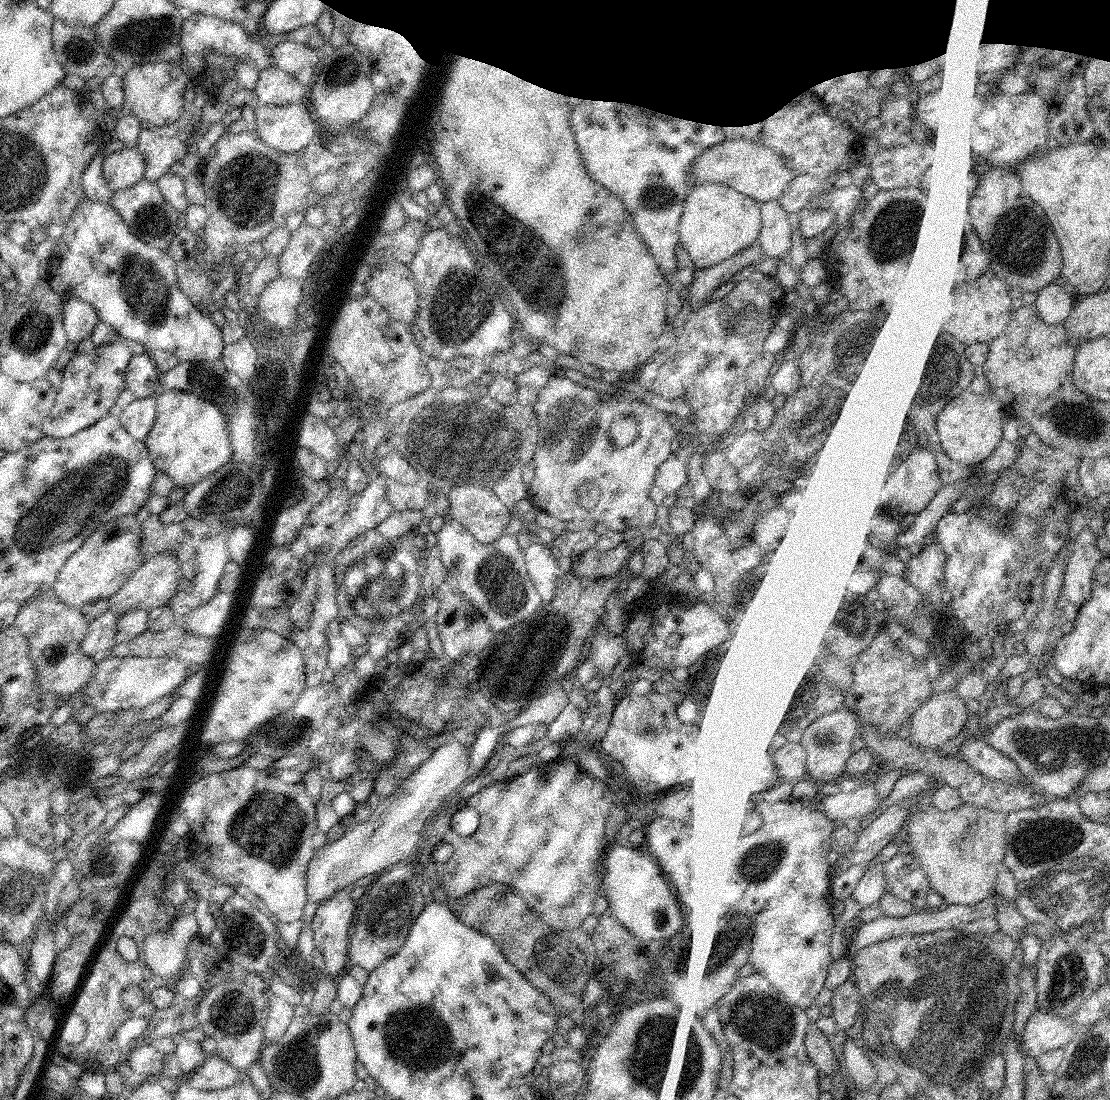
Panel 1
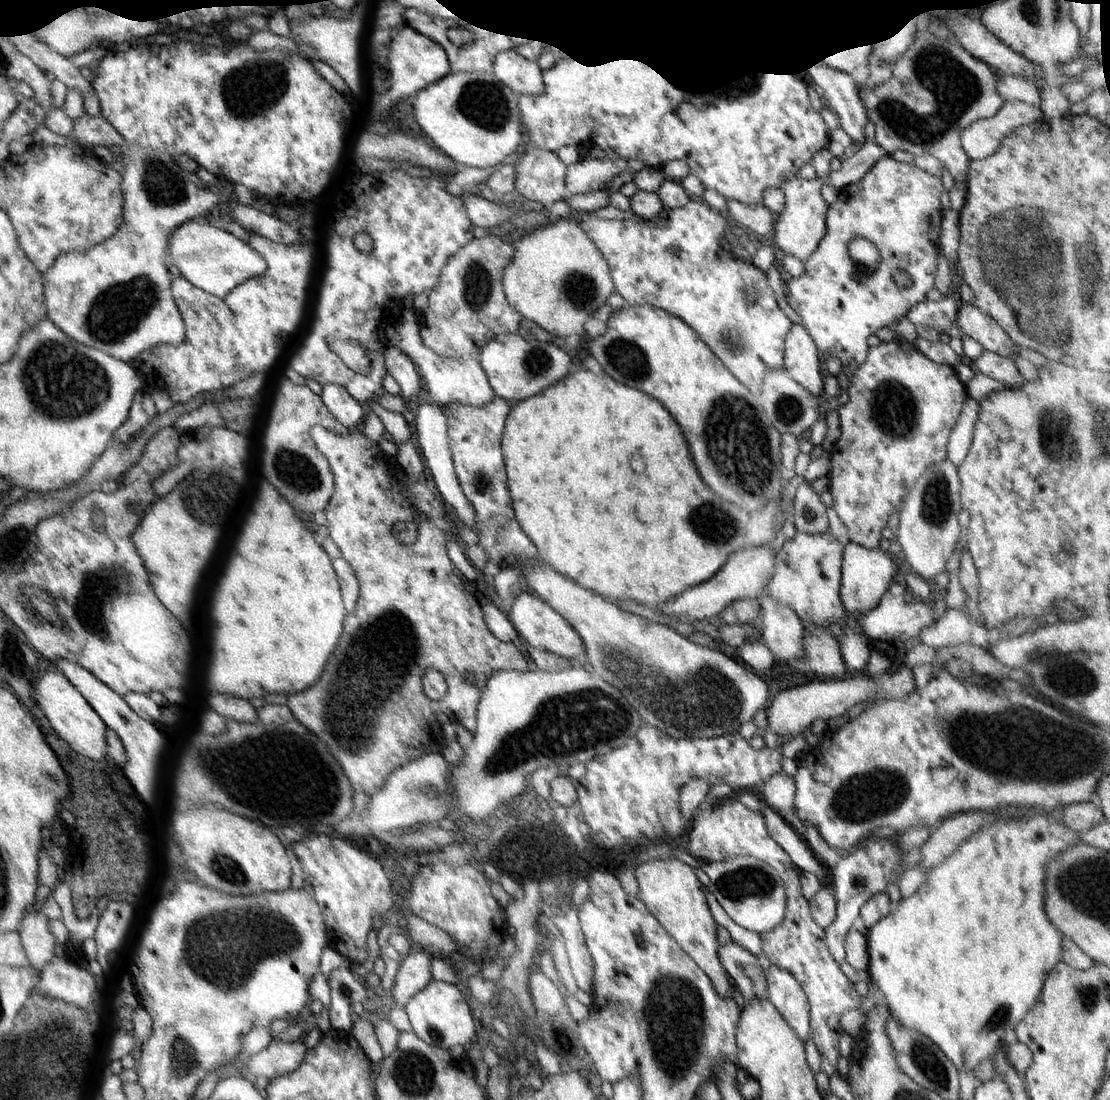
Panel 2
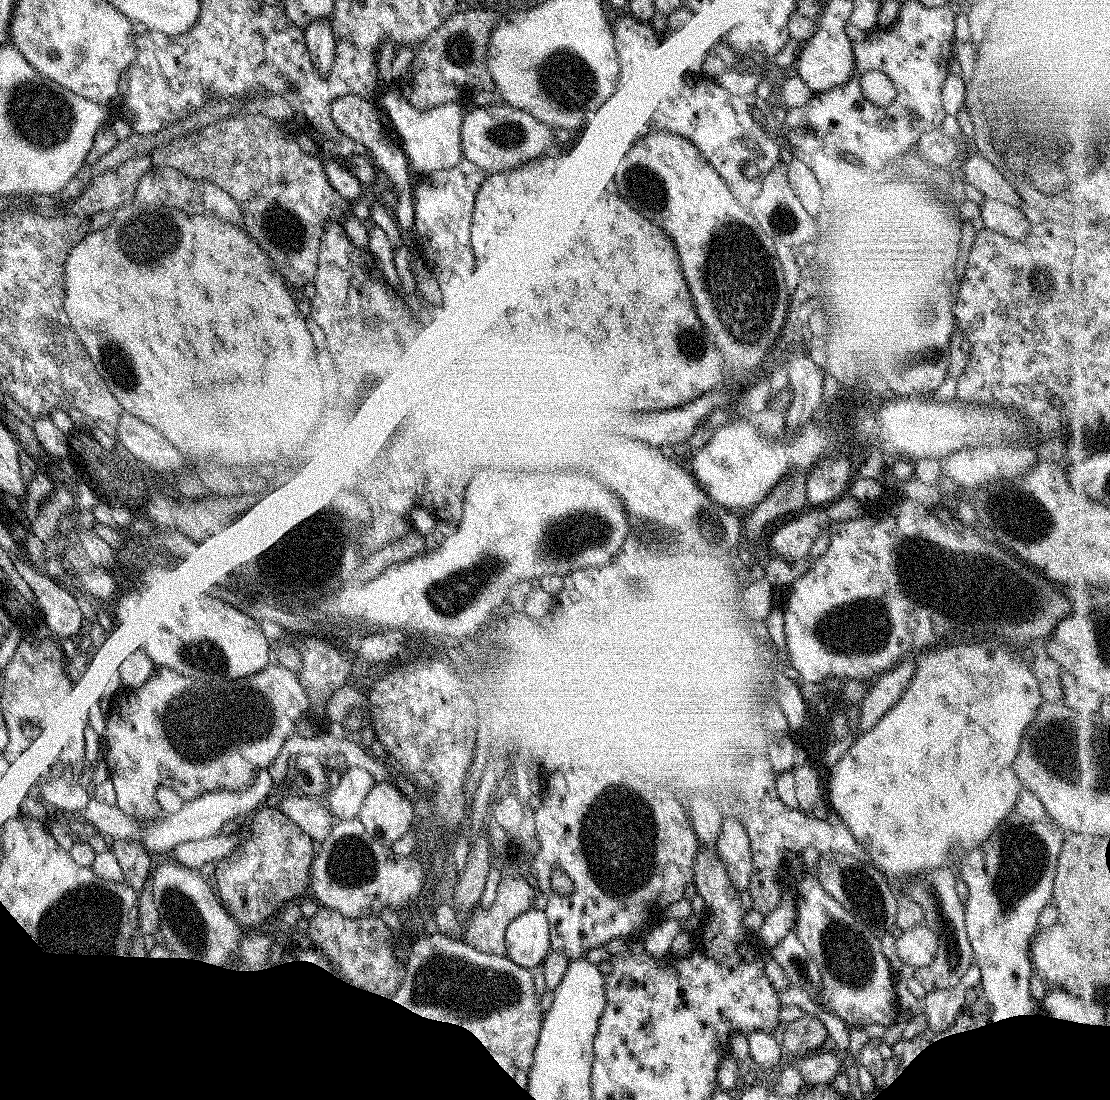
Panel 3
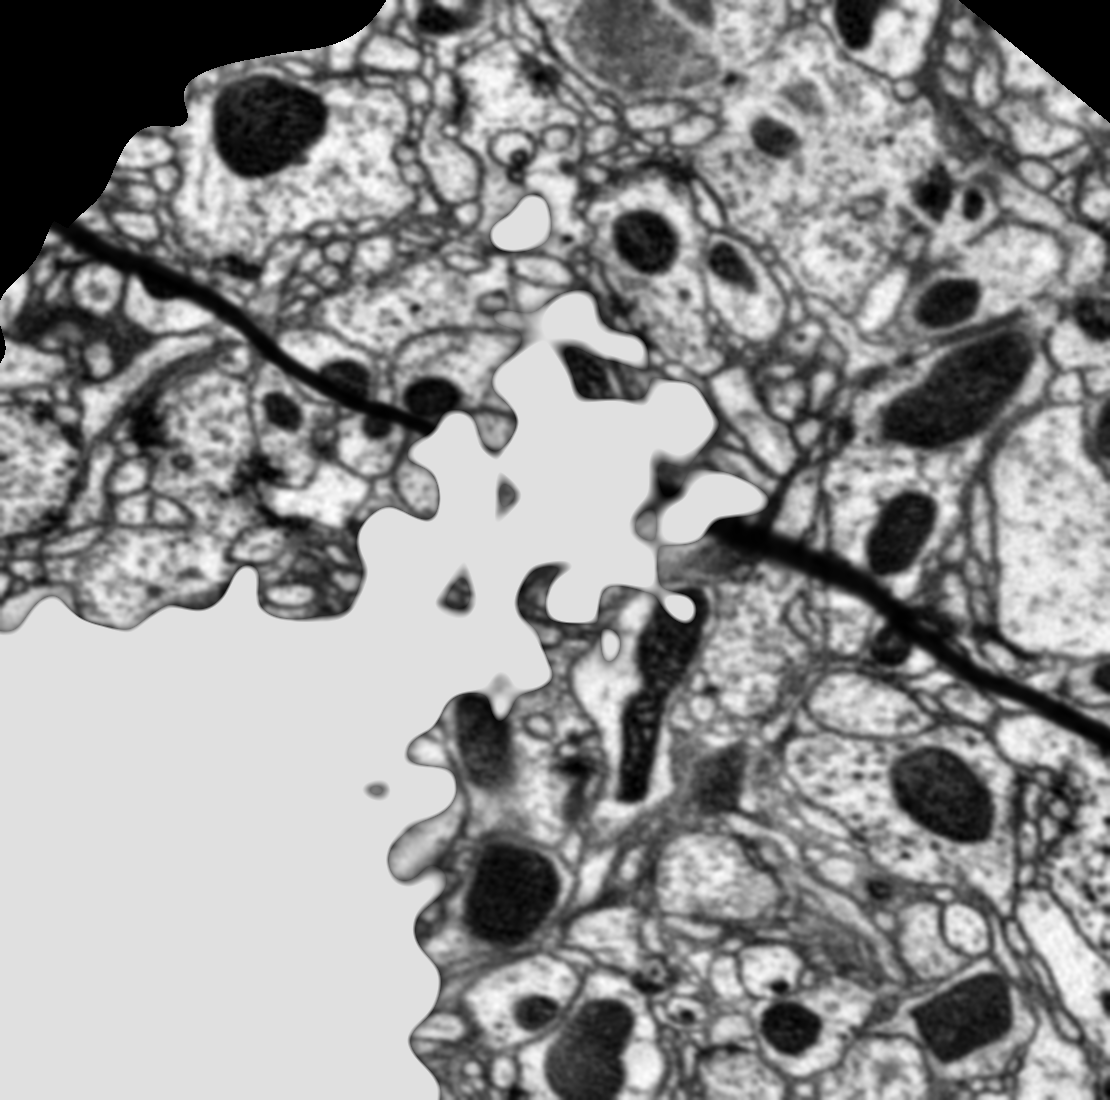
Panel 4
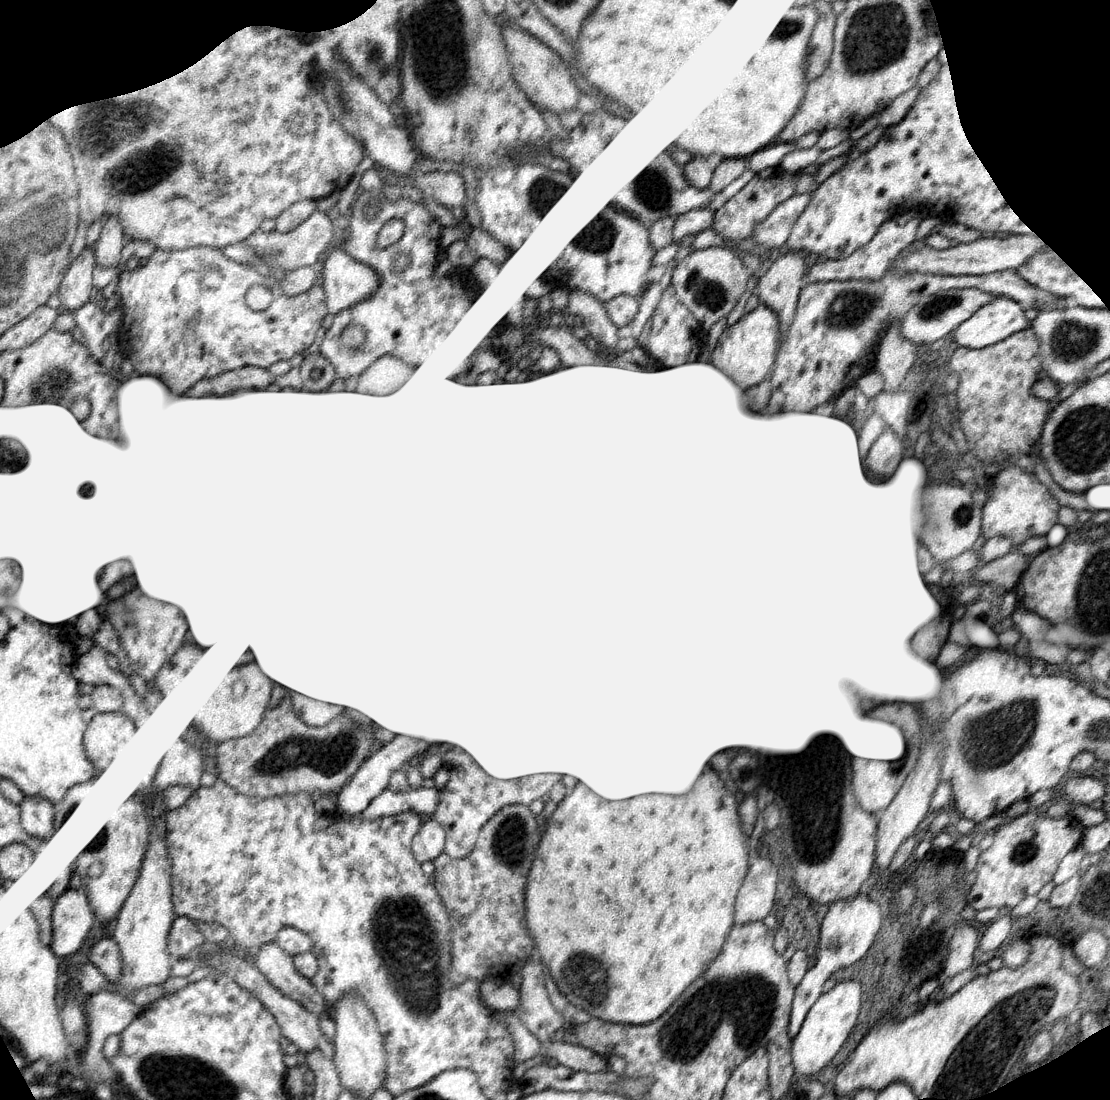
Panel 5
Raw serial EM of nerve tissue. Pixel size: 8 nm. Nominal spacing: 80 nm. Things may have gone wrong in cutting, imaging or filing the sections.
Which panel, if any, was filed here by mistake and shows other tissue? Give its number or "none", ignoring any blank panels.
1

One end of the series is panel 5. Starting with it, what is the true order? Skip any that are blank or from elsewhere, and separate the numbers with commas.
5, 2, 4, 3

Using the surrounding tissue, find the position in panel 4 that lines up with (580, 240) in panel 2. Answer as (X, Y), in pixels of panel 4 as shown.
(307, 347)

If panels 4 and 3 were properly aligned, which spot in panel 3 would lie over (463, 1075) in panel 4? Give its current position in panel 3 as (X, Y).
(94, 621)

